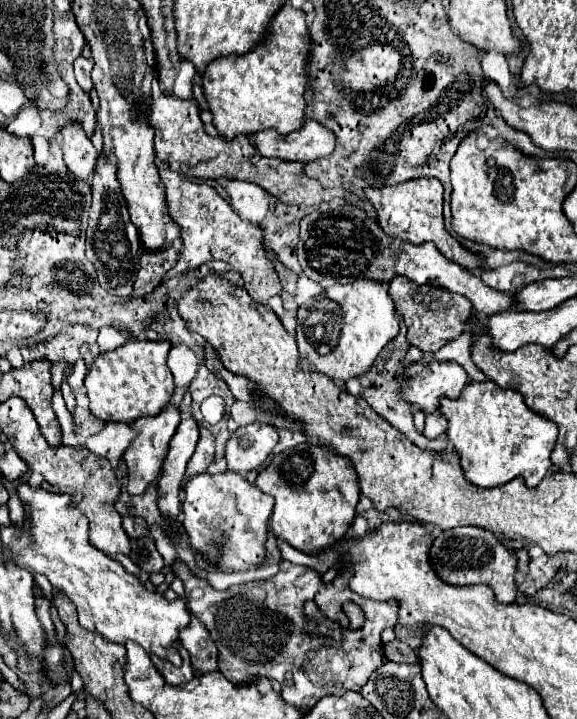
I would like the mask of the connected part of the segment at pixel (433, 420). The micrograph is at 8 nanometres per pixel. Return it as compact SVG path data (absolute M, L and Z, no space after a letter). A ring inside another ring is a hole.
M435 411L435 413L427 415L427 419L425 419L425 429L423 429L423 435L425 435L427 439L435 439L435 437L439 437L439 435L443 433L445 425L447 425L445 417L443 417L439 411Z

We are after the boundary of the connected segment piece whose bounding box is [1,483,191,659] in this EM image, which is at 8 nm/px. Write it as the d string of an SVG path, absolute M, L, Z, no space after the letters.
M27 483L17 487L17 495L31 507L31 521L25 517L23 527L1 527L3 547L11 551L13 563L31 573L43 573L55 589L67 595L77 607L81 627L113 643L135 641L149 655L167 659L179 641L179 631L191 621L187 603L181 597L167 601L161 593L145 589L137 575L127 573L123 565L95 549L87 539L87 517L71 507L69 495L35 491Z

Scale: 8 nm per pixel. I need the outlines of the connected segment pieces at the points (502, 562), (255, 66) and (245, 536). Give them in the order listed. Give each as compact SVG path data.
M455 527L445 531L433 541L431 553L431 567L435 573L451 583L451 585L489 585L495 591L499 603L513 603L517 585L515 585L515 571L517 571L517 557L513 551L503 547L495 535L483 531L479 527Z
M283 3L269 25L271 31L249 53L217 57L203 73L203 95L213 115L213 125L225 139L241 133L253 135L263 129L277 129L285 135L297 131L305 121L305 89L309 83L305 75L309 55L305 13L291 7L291 3Z
M199 473L191 477L185 487L183 499L183 521L191 547L205 555L211 565L219 565L221 571L241 571L247 565L259 565L265 559L267 521L273 509L273 499L257 491L239 473Z

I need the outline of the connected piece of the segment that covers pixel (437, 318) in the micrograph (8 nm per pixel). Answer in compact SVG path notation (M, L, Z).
M395 277L389 283L389 297L395 303L397 313L403 317L407 325L407 341L421 349L423 353L435 353L449 339L455 339L463 333L465 321L471 315L471 303L463 295L449 293L443 287L433 285L417 285L405 277Z

